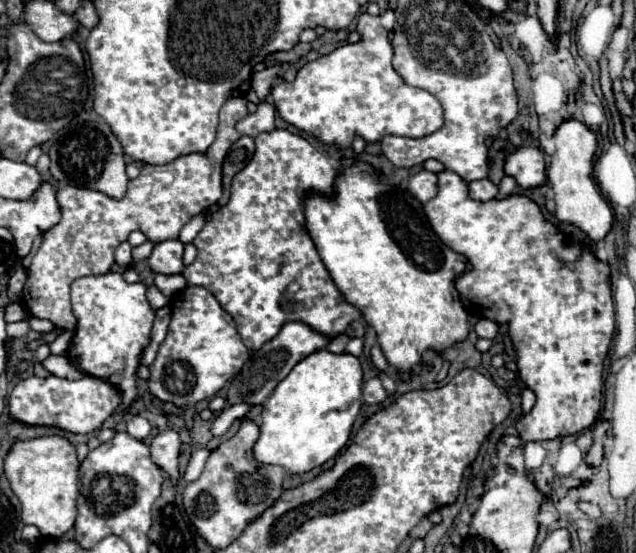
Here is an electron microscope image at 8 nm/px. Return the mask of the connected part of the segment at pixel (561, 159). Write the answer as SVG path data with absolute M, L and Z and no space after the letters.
M569 117L563 119L561 125L557 127L553 141L555 141L555 153L549 159L547 177L555 193L555 203L557 203L555 215L559 221L573 223L579 229L583 229L591 241L599 241L611 229L613 209L609 201L601 195L599 185L593 179L593 157L597 151L597 133L583 121Z

